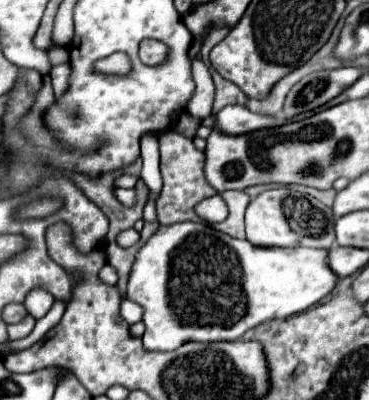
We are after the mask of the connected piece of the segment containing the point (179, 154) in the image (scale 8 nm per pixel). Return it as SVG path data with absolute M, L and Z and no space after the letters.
M173 129L159 133L157 135L160 151L160 172L164 186L156 198L156 210L158 210L158 222L160 224L174 224L182 220L192 220L198 222L202 218L196 216L194 206L202 202L204 198L216 196L218 192L206 182L204 178L204 152L198 150L192 140L186 136L180 136Z

